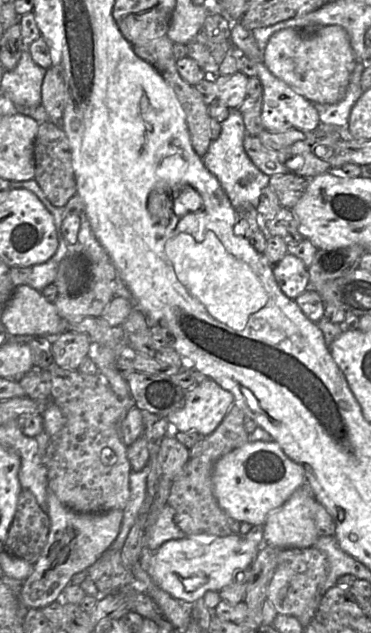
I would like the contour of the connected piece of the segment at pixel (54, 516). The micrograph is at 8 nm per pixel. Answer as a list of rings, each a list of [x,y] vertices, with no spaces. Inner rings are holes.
[[[47,479],[47,504],[48,504],[47,515],[48,515],[49,521],[50,521],[50,528],[49,528],[47,541],[40,553],[38,560],[36,561],[35,564],[33,564],[32,573],[30,574],[29,577],[27,577],[23,581],[21,591],[18,594],[19,603],[28,609],[30,609],[30,608],[41,609],[41,608],[47,606],[48,604],[56,601],[58,599],[60,593],[62,592],[62,590],[69,584],[72,576],[80,571],[87,570],[111,546],[111,544],[113,543],[113,541],[115,540],[115,538],[117,537],[117,535],[120,531],[121,522],[123,519],[123,510],[121,510],[121,509],[112,509],[112,510],[102,512],[102,513],[78,513],[78,512],[75,512],[75,511],[67,508],[59,501],[59,499],[56,497],[56,495],[54,493],[52,493],[50,490],[48,490],[48,479]]]

